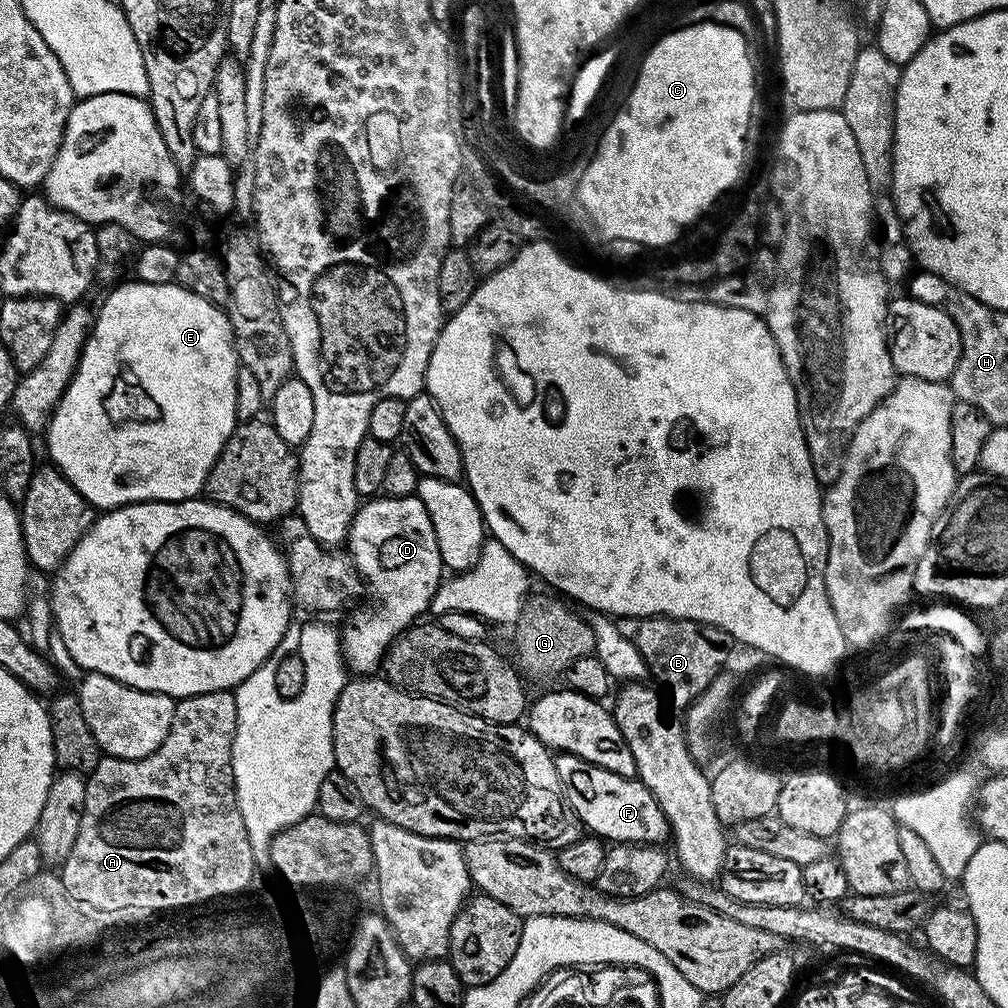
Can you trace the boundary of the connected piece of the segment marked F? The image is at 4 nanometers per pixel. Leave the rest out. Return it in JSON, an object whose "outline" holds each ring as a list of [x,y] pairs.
{"outline":[[[561,752],[559,755],[555,757],[556,764],[554,763],[554,770],[558,774],[558,778],[560,779],[560,787],[562,789],[562,796],[563,799],[566,801],[568,799],[568,804],[570,807],[572,807],[572,812],[574,815],[577,816],[578,819],[581,820],[582,823],[585,824],[587,831],[591,833],[591,835],[599,838],[601,841],[604,842],[619,842],[621,845],[625,844],[651,844],[653,846],[659,845],[661,842],[660,840],[666,839],[666,841],[669,839],[670,836],[670,829],[669,829],[669,823],[667,818],[663,814],[663,810],[659,808],[658,802],[654,798],[654,794],[651,793],[650,789],[642,783],[641,780],[638,778],[622,778],[618,774],[614,774],[610,770],[606,770],[602,766],[594,766],[590,762],[586,762],[582,758],[578,758],[577,756],[570,755],[569,752]]]}

